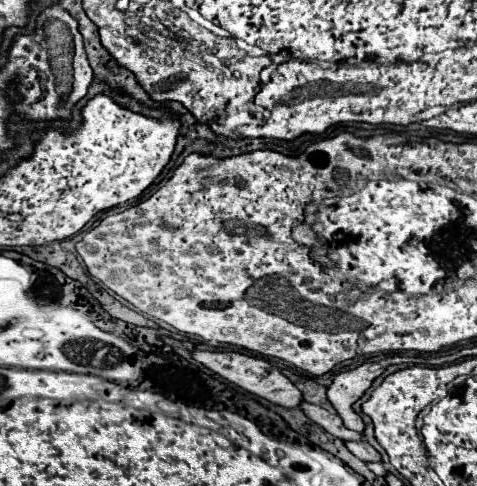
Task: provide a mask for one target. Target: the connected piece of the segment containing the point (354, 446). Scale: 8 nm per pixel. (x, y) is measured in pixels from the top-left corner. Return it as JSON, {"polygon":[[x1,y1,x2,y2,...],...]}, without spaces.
{"polygon":[[360,440,360,442,344,442,346,444,346,448,354,454,354,456,358,456,360,460,382,460,380,458,380,454,366,442,366,440]]}

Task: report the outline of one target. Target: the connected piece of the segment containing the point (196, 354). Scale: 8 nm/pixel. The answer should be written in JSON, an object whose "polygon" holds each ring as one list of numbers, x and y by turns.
{"polygon":[[192,350,192,358,200,364,204,364,206,368,210,368,212,372,220,374,222,378,234,382,236,386,260,396,260,398,266,398,278,406,284,406,284,408,296,408,302,400,302,394,300,390,278,370,274,368,270,362,262,360,262,358,254,358,254,356,248,356,248,354,242,354,242,352,236,352,236,350,224,350,224,352,210,352,210,350]]}

